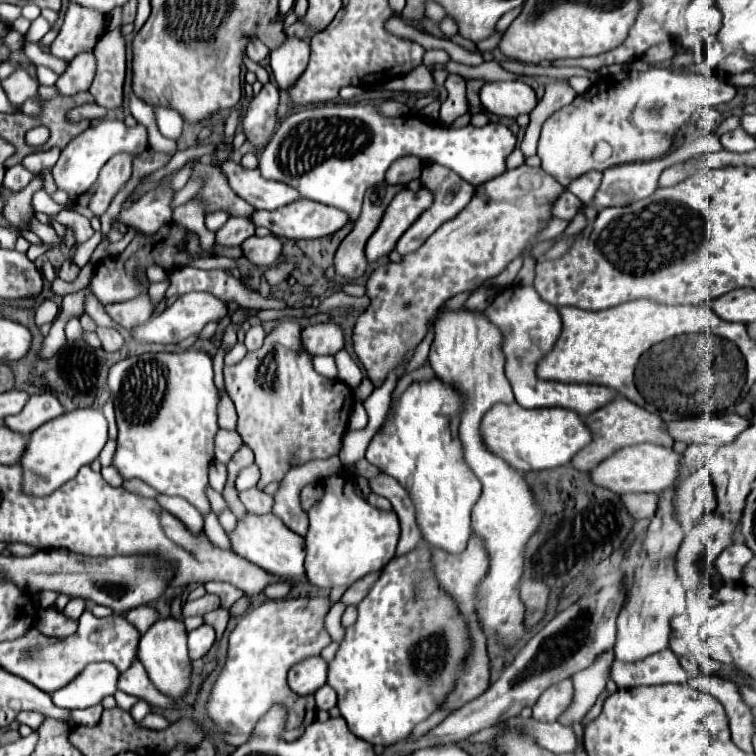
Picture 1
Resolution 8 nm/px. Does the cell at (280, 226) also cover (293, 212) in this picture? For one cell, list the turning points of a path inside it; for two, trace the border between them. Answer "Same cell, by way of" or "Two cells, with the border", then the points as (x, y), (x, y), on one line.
Same cell, by way of (287, 220)

